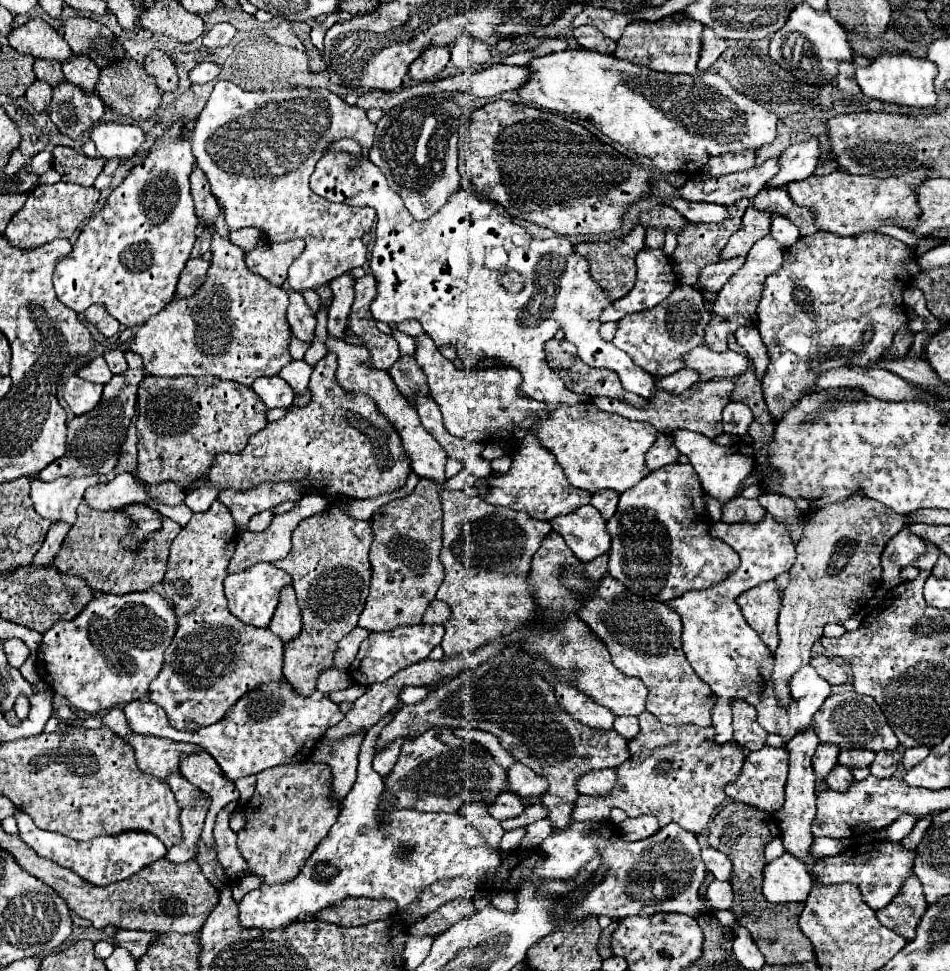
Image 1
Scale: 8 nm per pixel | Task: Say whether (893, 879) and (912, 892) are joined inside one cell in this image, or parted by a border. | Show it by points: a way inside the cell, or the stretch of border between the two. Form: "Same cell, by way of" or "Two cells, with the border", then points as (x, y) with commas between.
Two cells, with the border (876, 911), (888, 906), (888, 904), (890, 904), (890, 902), (900, 893), (900, 890), (903, 888), (904, 882), (914, 873)

